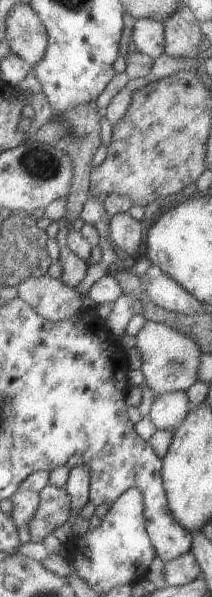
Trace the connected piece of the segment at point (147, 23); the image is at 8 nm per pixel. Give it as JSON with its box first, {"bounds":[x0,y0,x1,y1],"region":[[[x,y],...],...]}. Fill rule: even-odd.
{"bounds":[131,18,163,60],"region":[[[135,18],[131,41],[137,47],[138,52],[145,53],[155,60],[163,53],[163,25],[150,18]]]}

